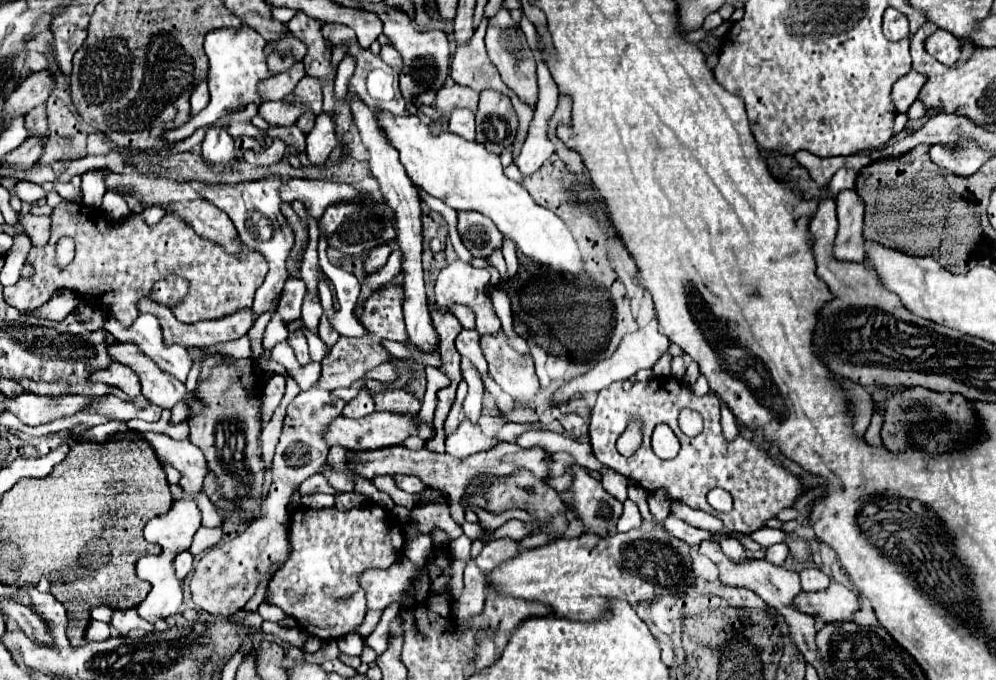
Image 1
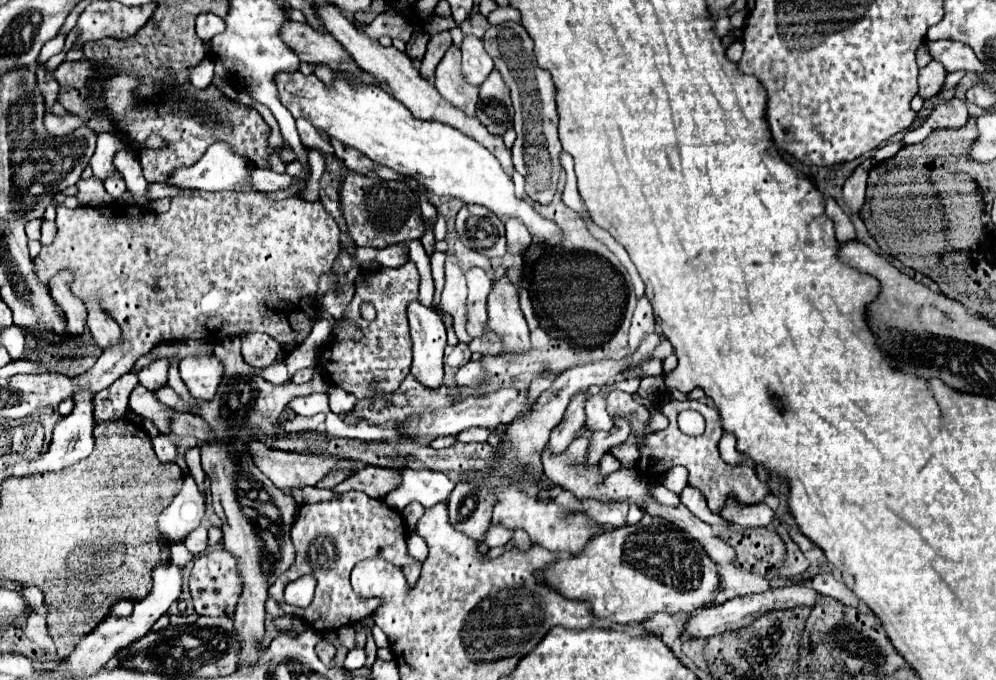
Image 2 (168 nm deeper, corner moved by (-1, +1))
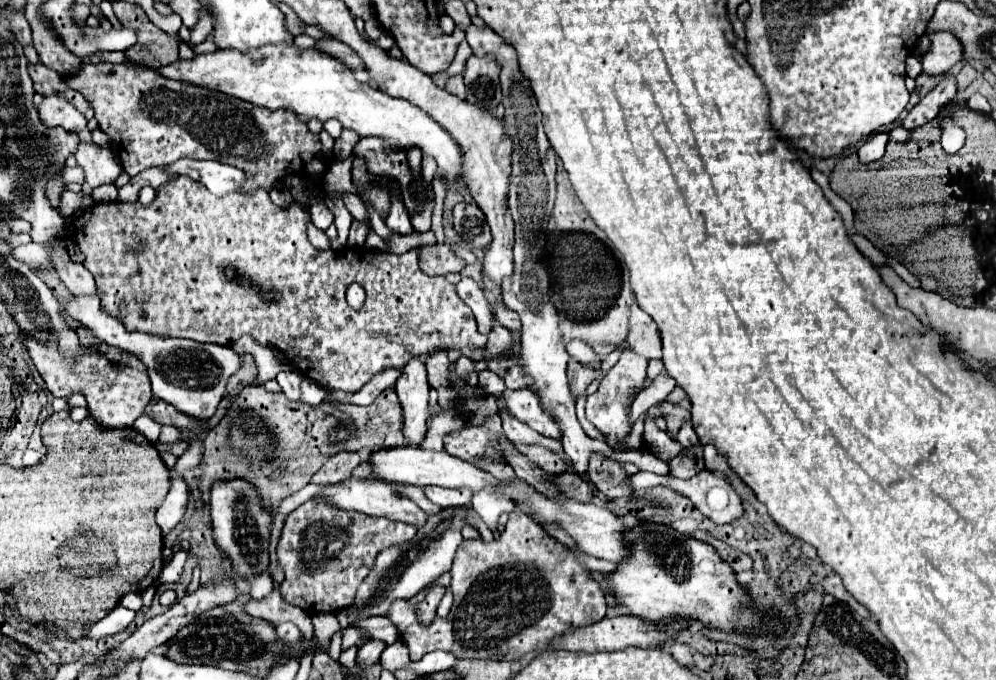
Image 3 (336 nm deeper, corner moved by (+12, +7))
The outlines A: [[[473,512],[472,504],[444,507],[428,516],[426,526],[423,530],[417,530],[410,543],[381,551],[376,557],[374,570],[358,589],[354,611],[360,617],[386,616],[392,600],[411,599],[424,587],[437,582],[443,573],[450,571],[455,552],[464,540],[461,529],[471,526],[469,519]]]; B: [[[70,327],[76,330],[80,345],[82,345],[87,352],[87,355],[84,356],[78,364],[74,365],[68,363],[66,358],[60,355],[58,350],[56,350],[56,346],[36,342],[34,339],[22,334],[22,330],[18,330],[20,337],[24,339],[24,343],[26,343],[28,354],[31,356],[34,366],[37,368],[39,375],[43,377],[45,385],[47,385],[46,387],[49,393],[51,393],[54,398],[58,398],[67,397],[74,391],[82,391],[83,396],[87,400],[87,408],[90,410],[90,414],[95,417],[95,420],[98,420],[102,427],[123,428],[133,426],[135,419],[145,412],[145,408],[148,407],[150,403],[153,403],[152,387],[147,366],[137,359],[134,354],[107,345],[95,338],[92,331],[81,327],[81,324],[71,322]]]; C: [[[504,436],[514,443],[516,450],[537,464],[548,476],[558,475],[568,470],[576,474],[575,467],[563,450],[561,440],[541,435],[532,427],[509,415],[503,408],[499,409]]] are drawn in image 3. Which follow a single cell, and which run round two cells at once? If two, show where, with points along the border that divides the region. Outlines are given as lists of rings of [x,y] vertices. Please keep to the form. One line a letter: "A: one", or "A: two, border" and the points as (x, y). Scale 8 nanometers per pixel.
A: one
B: one
C: two, border (516, 446), (542, 446), (559, 456), (568, 469)

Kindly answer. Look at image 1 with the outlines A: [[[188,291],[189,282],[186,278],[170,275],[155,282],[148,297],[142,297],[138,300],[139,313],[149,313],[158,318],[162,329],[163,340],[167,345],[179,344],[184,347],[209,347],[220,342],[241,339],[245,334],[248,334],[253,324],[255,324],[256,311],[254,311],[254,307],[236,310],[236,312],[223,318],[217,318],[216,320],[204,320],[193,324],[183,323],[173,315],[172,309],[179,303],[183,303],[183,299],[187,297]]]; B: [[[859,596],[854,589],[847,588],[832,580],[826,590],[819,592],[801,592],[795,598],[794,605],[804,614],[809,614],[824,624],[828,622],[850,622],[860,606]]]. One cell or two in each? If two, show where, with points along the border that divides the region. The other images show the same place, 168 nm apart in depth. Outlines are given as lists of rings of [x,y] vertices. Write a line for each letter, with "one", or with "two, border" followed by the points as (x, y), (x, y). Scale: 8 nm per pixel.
A: two, border (147, 297), (159, 303), (171, 309)
B: one

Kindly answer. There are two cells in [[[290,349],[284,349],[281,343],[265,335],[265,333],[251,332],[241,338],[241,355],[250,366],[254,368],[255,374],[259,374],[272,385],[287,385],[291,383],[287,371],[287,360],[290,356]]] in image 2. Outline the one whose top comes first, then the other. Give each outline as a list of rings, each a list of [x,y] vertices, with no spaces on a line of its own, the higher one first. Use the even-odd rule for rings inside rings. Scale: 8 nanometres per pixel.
[[[251,332],[241,338],[242,358],[254,369],[287,364],[290,353],[290,349],[284,349],[281,343],[265,333]]]
[[[277,363],[265,368],[255,368],[255,374],[259,374],[268,383],[272,385],[287,385],[291,383],[290,376],[287,371],[287,364]]]

